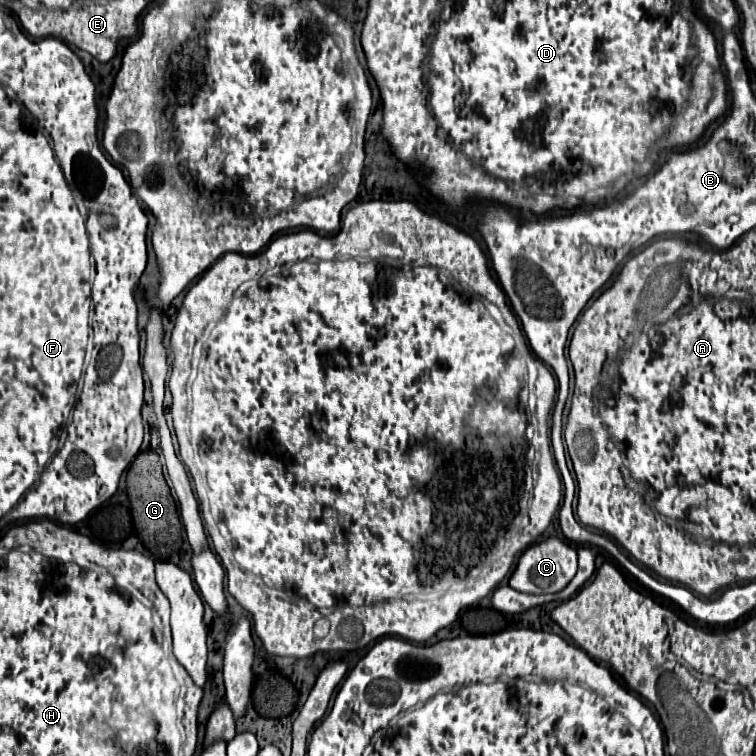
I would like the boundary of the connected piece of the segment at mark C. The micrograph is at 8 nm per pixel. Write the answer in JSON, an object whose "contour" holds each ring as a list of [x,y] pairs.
{"contour":[[[557,537],[543,539],[537,545],[531,545],[517,563],[517,569],[513,571],[509,585],[517,591],[529,593],[529,595],[545,595],[545,593],[559,593],[577,573],[577,549],[573,545],[567,545],[565,541]]]}

